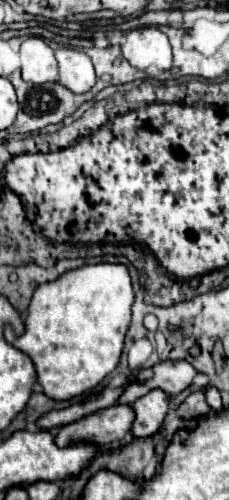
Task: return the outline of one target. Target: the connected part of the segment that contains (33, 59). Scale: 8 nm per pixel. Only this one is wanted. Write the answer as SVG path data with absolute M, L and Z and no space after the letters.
M27 38L21 44L21 78L33 84L57 82L57 62L43 38Z

